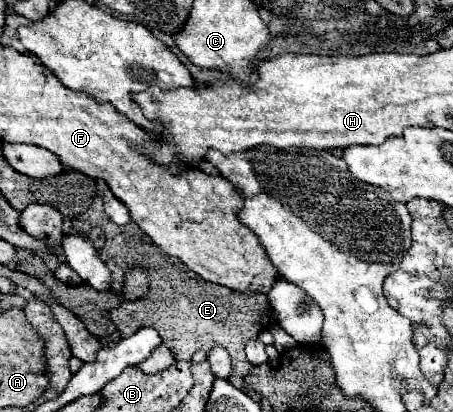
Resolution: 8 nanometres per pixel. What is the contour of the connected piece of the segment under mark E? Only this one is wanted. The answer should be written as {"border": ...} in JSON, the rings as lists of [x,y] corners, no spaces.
{"border":[[[95,198],[90,206],[91,212],[72,219],[72,227],[78,233],[88,233],[94,225],[102,227],[106,235],[106,245],[98,251],[102,261],[112,271],[112,291],[120,295],[124,281],[128,277],[146,277],[148,281],[148,293],[142,297],[142,301],[128,301],[124,299],[118,307],[110,311],[110,319],[120,331],[120,339],[126,339],[134,335],[142,327],[152,327],[160,333],[164,345],[172,351],[176,349],[176,359],[192,359],[194,351],[210,351],[212,347],[220,345],[224,347],[232,357],[232,369],[234,375],[230,375],[230,383],[238,389],[244,387],[244,377],[252,373],[252,365],[246,361],[244,347],[246,341],[256,339],[262,329],[268,327],[268,299],[260,293],[238,293],[232,289],[226,289],[222,285],[208,283],[200,279],[196,273],[186,269],[176,257],[166,255],[160,247],[156,247],[150,237],[142,233],[142,229],[130,221],[128,225],[116,225],[108,219],[103,210],[103,199]]]}

